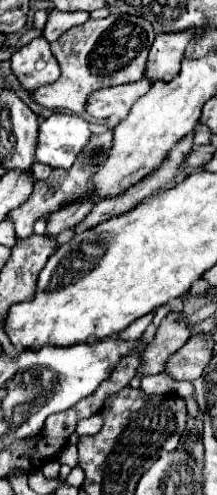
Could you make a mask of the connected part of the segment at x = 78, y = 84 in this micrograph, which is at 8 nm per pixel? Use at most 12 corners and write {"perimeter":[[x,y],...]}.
{"perimeter":[[88,18],[50,44],[60,78],[32,92],[84,114],[94,90],[144,78],[154,28]]}

